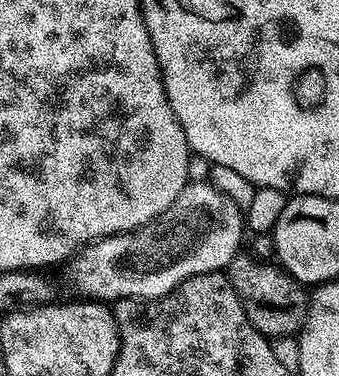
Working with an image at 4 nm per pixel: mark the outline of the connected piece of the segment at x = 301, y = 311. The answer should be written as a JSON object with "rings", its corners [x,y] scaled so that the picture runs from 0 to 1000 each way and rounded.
{"rings":[[[705,676],[678,699],[673,731],[732,835],[732,856],[743,856],[767,891],[788,899],[867,894],[888,883],[903,843],[914,838],[914,787],[876,745],[864,745],[829,710],[799,702],[758,702],[723,676]]]}

